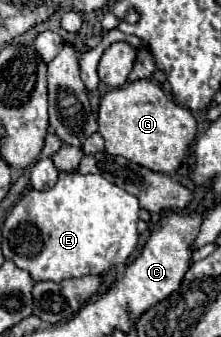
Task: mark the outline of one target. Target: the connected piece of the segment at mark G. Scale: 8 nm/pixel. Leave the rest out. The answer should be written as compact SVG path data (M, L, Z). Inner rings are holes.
M134 81L108 91L98 109L98 123L106 139L106 153L122 155L156 173L174 173L182 167L186 151L196 137L196 119L188 107L168 99L154 81Z

